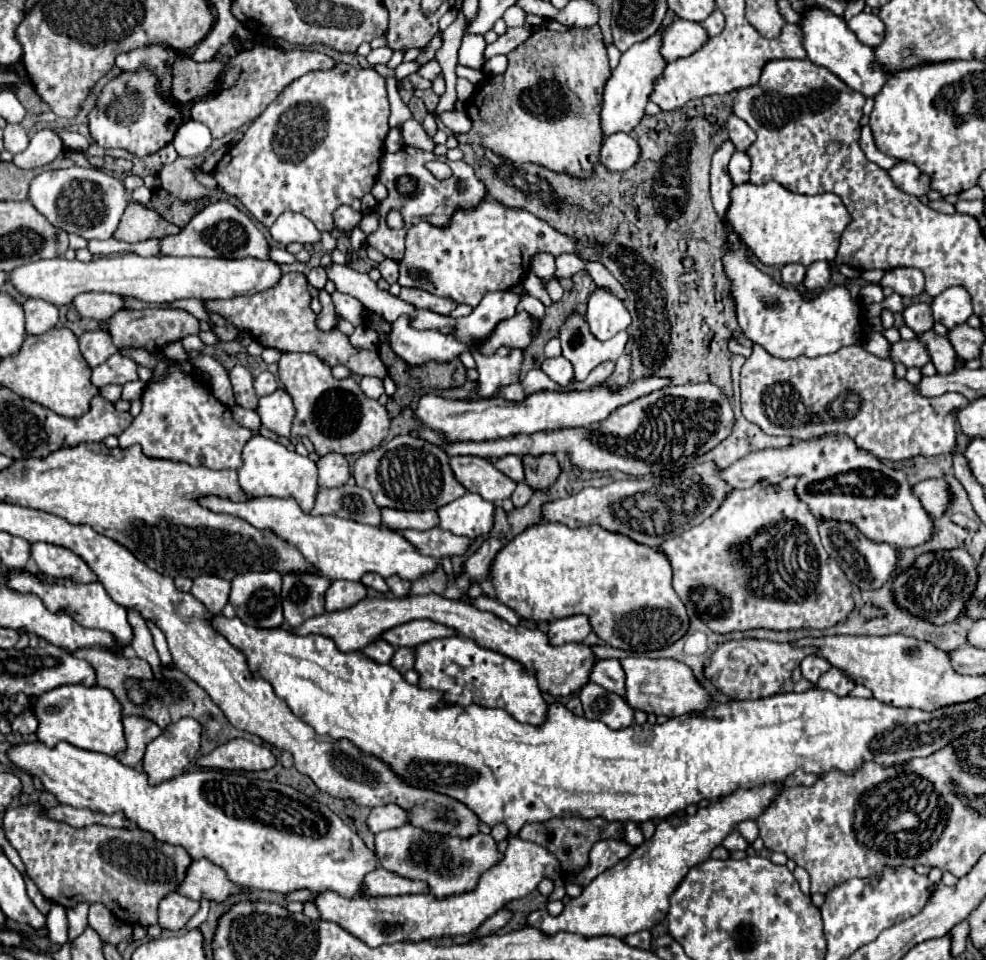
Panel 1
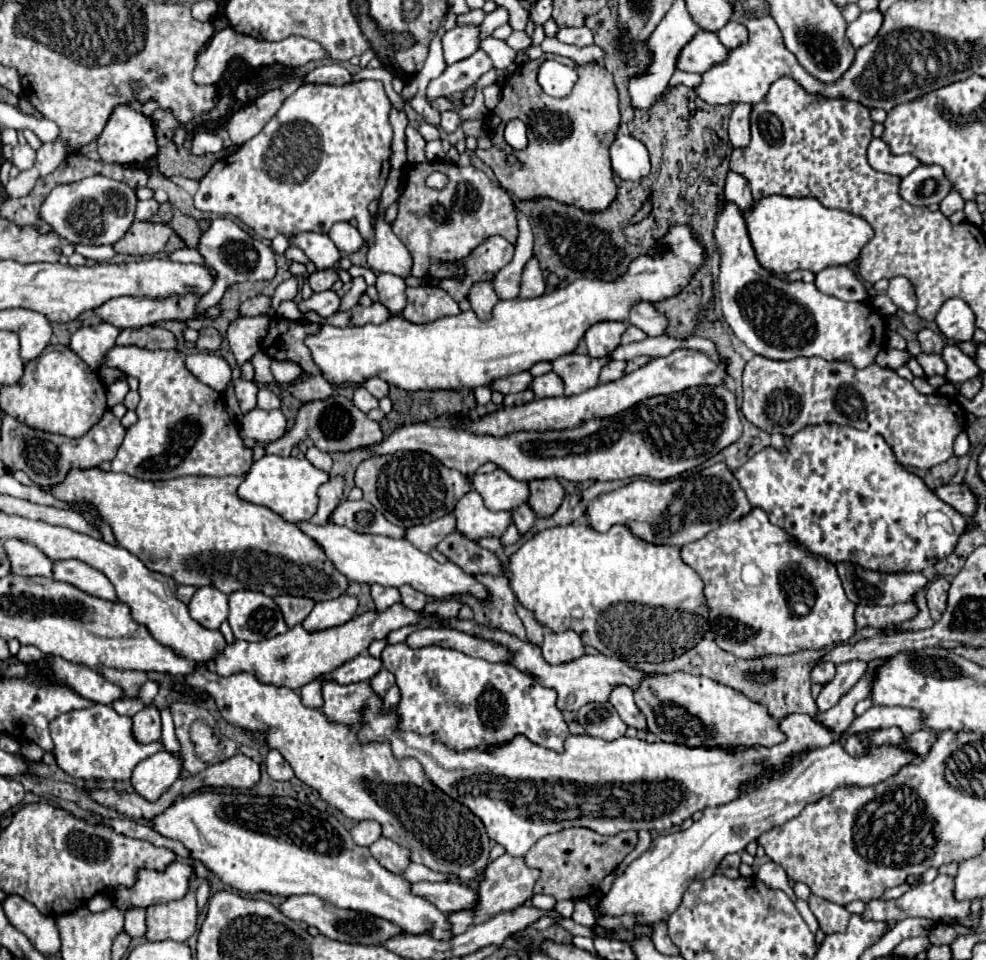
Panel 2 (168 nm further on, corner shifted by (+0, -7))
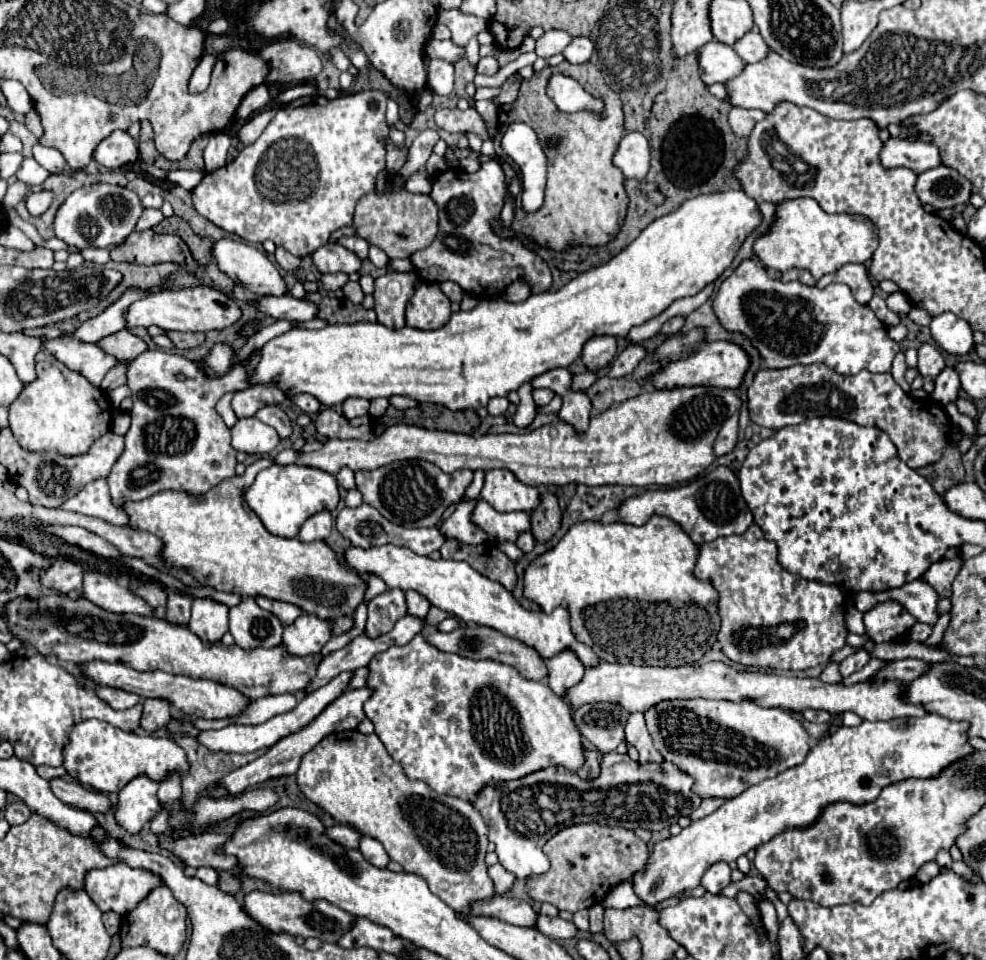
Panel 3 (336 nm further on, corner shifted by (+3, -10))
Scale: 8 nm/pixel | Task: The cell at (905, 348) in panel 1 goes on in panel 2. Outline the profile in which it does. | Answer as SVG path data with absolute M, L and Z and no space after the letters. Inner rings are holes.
M919 354L917 362L923 366L927 376L935 376L935 374L937 376L945 376L945 372L947 372L947 364L937 354Z

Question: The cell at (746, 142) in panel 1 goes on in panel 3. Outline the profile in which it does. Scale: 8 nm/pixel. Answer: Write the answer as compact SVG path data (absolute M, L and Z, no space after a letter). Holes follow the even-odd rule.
M732 107L732 111L730 111L730 117L728 117L728 123L730 123L730 127L732 127L732 131L734 131L734 135L736 137L748 137L750 135L750 131L752 131L752 127L760 121L760 119L764 119L764 111L758 111L758 109L742 109L742 107Z

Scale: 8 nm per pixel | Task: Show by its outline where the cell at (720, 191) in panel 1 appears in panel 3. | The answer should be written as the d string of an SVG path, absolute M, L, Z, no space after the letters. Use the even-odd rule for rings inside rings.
M756 257L742 261L736 271L722 281L714 297L714 313L726 331L742 333L758 349L762 365L768 369L824 363L840 375L856 375L862 369L884 373L890 371L892 359L900 351L898 343L888 337L886 325L870 311L868 305L856 303L848 285L832 283L826 289L818 289L802 285L800 281L784 283L780 279L770 279Z

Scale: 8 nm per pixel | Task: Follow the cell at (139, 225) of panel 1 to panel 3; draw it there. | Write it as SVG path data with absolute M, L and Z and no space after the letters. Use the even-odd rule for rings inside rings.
M152 229L140 233L134 231L124 243L110 251L110 257L112 261L130 261L138 265L154 265L164 261L188 265L194 261L188 245L178 235L160 235Z

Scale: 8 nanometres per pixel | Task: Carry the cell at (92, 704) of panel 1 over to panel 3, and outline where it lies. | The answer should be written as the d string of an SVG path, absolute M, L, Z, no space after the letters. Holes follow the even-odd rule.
M86 719L72 727L68 733L68 741L64 745L64 769L68 775L82 783L90 785L102 793L118 793L126 783L130 783L136 775L146 773L150 779L162 781L164 773L188 769L186 753L170 739L152 737L152 735L136 735L132 731L122 731L110 723L98 719Z

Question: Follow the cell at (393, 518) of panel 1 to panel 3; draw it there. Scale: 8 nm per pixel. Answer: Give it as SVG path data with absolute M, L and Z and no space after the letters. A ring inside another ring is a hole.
M462 501L456 511L440 525L440 533L446 539L456 539L468 545L480 545L488 541L488 535L470 523L470 513L476 501Z

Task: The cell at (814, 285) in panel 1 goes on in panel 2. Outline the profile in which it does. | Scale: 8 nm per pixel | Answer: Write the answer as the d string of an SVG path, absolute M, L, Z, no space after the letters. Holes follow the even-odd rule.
M833 266L821 270L815 276L815 286L823 294L831 294L849 302L865 302L869 298L863 282L849 266Z

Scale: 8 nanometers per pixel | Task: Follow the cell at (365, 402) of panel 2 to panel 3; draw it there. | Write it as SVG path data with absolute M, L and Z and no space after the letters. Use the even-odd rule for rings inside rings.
M350 397L350 399L346 399L346 401L342 403L344 415L346 415L348 419L366 415L366 413L368 413L368 405L370 405L370 401L368 401L368 399L360 399L360 397Z

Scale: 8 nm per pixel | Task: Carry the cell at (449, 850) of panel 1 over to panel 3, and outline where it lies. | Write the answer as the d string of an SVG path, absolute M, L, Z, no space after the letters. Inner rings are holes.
M362 837L360 839L360 851L362 851L362 855L364 855L364 859L368 863L372 863L372 865L376 865L380 869L386 869L388 863L390 863L390 857L384 851L382 843L376 841L376 839L372 839L372 837Z

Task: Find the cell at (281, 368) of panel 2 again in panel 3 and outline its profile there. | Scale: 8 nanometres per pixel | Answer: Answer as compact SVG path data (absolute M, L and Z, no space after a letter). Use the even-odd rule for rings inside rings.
M252 387L244 391L236 391L232 399L232 409L238 419L242 417L252 417L260 407L264 405L278 405L284 401L284 393L278 387Z

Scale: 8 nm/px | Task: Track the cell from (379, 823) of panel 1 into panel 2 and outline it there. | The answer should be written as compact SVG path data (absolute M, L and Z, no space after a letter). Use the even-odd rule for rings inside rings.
M363 820L363 822L357 822L349 830L349 834L353 836L355 844L359 844L359 846L371 846L377 838L381 838L381 828L373 820Z

